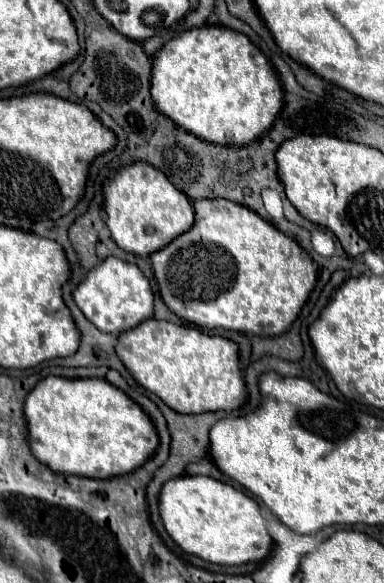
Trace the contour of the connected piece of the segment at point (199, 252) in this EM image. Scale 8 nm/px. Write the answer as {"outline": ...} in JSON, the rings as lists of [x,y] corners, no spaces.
{"outline":[[[192,200],[192,208],[194,208],[194,224],[190,230],[186,230],[184,234],[180,234],[176,240],[172,240],[168,246],[164,246],[162,250],[156,250],[154,254],[150,254],[152,260],[152,268],[154,268],[154,276],[158,282],[158,292],[164,300],[164,304],[180,318],[184,318],[186,322],[206,328],[206,330],[236,330],[236,332],[244,332],[244,334],[256,334],[256,336],[278,336],[282,334],[298,316],[300,308],[304,306],[310,290],[316,284],[318,278],[318,266],[314,264],[314,260],[298,246],[298,242],[286,234],[282,234],[280,230],[276,230],[270,222],[262,220],[256,212],[248,210],[246,206],[234,204],[230,200]]]}

